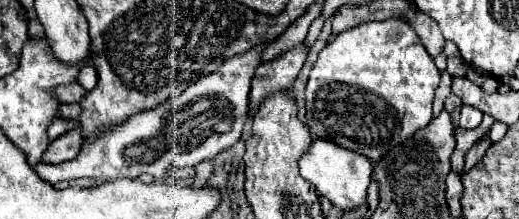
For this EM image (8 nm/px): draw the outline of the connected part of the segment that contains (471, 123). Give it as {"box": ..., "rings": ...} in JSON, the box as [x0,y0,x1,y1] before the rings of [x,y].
{"box":[459,105,483,129],"rings":[[[467,105],[461,107],[461,121],[459,121],[459,125],[463,129],[477,129],[481,125],[481,121],[483,121],[483,113],[479,109],[467,107]]]}

